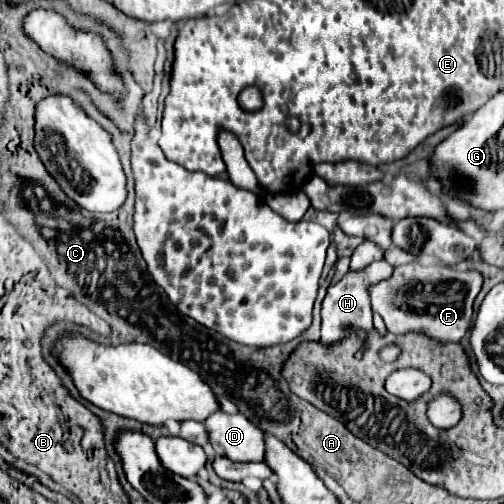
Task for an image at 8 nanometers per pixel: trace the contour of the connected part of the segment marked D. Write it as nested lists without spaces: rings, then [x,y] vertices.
[[[217,411],[205,421],[205,427],[217,455],[241,463],[265,459],[265,433],[245,415]]]

